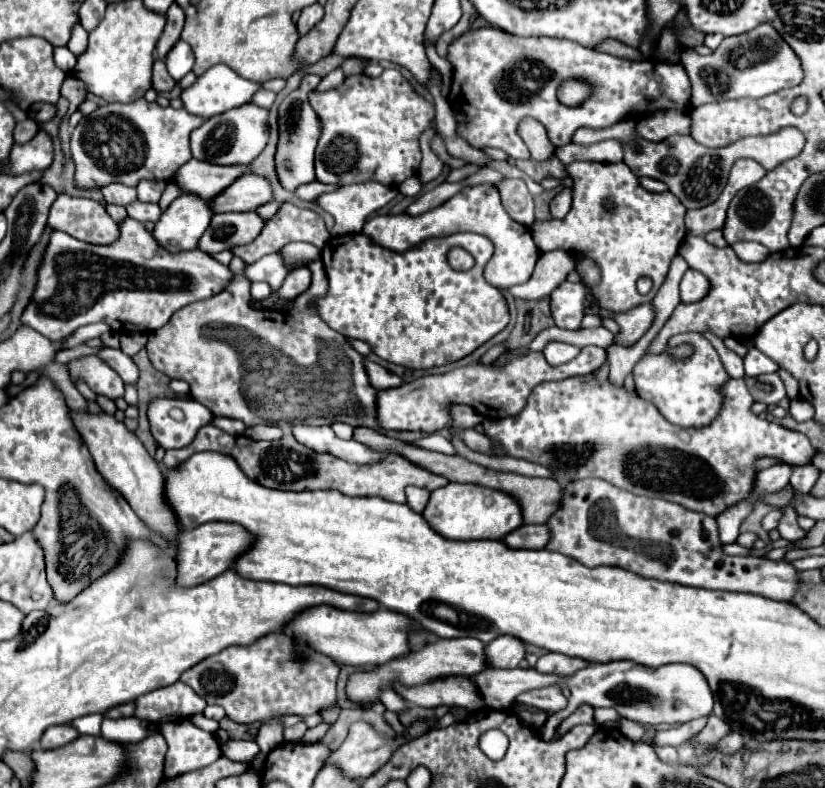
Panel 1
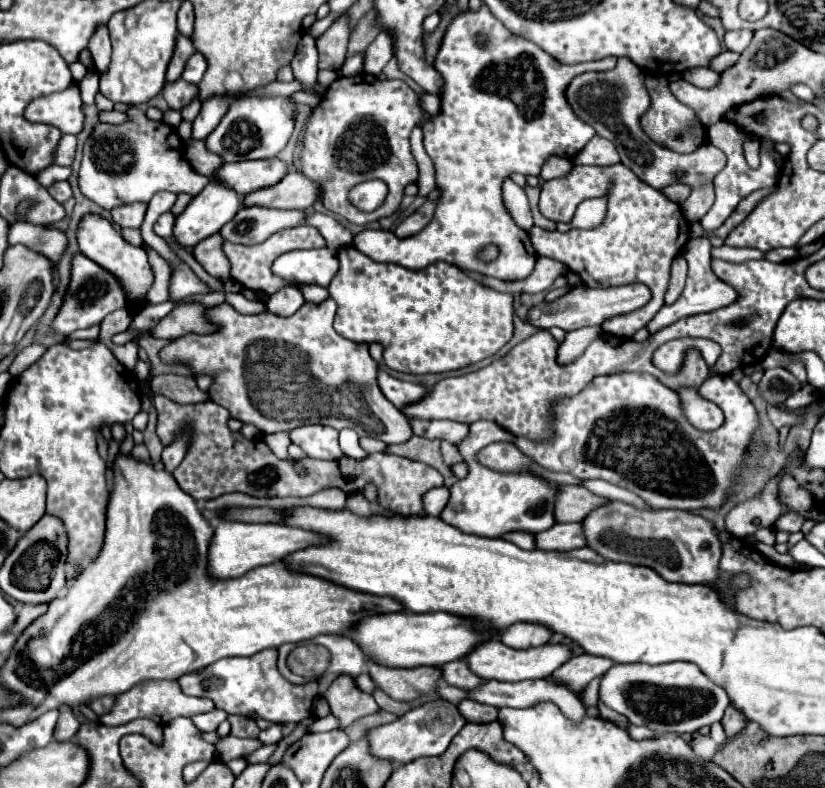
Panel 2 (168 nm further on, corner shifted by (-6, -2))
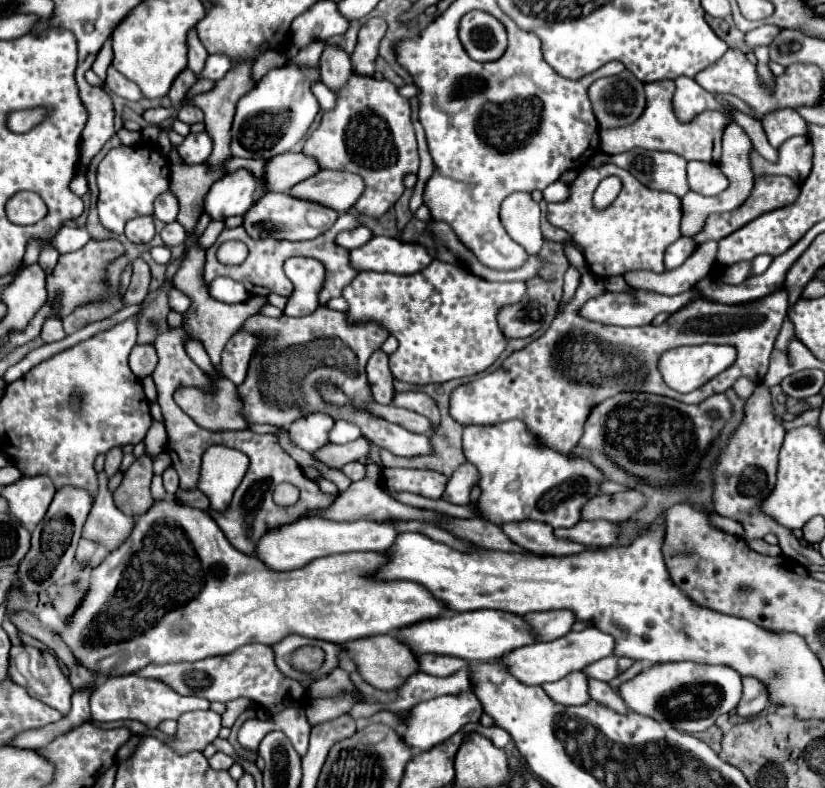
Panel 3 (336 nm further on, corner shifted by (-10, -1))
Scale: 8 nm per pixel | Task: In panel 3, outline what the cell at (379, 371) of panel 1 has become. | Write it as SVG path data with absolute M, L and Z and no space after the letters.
M403 391L403 393L395 393L391 405L417 411L421 415L427 415L429 419L435 419L435 423L439 423L439 407L437 407L435 399L429 397L423 391Z

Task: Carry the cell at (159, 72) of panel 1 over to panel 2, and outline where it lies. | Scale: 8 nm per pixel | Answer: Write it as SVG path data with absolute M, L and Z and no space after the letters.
M177 80L163 88L163 96L171 110L185 108L197 96L197 92L199 92L199 88L195 84L187 84L185 80Z

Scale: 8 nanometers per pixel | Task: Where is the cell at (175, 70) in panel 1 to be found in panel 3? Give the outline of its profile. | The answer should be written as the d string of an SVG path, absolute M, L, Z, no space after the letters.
M209 55L201 71L201 79L219 81L231 69L231 59L227 55Z

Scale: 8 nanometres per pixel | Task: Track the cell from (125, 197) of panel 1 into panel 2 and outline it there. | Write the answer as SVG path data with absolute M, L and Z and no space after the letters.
M141 202L123 204L123 206L117 206L111 212L111 216L113 216L113 222L119 224L121 228L141 228L145 208L147 208L147 204L141 204Z

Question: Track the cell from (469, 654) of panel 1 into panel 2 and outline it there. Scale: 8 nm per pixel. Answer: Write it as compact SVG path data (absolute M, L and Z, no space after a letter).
M487 640L479 644L469 656L469 668L487 680L503 680L503 682L521 682L521 680L537 680L537 678L549 678L555 668L559 668L563 662L571 658L571 648L567 644L545 644L537 648L527 648L527 650L515 650L507 648L499 640Z

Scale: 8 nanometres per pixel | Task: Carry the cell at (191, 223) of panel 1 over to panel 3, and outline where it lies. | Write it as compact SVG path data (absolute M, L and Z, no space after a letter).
M239 169L235 173L229 173L213 183L209 193L205 195L203 211L213 221L225 221L227 217L245 215L253 205L255 189L257 181L249 171Z

